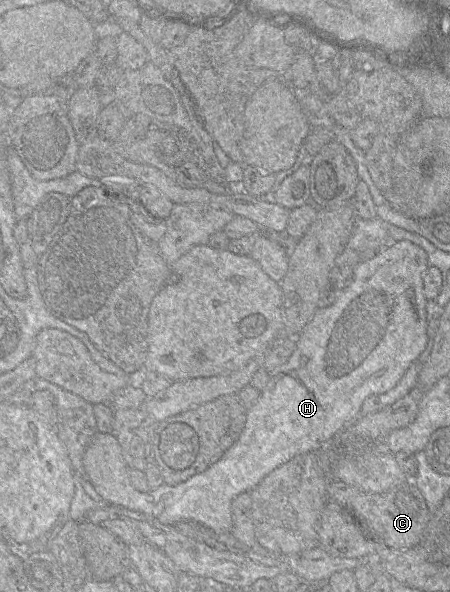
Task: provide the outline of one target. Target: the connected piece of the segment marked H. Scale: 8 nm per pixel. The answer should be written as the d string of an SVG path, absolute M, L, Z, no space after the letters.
M401 240L391 242L388 247L381 250L374 258L361 261L358 263L353 271L353 280L348 287L341 291L336 301L325 308L318 308L306 324L299 335L295 337L296 349L286 363L278 367L271 373L270 379L256 404L248 410L247 420L241 436L237 442L224 454L224 456L213 464L205 472L191 477L184 483L177 486L169 486L163 484L156 490L150 490L147 493L137 491L131 484L129 478L129 468L127 467L122 449L118 440L112 435L102 432L97 432L87 446L83 456L83 468L85 478L92 484L95 491L101 496L103 501L113 507L122 507L131 511L135 511L145 515L146 517L157 521L165 526L175 526L183 521L192 521L211 529L215 533L231 533L232 529L232 502L233 499L244 492L253 490L267 475L274 471L279 466L287 463L294 457L308 453L318 452L322 447L329 444L342 429L348 424L352 423L361 415L361 407L364 400L372 395L381 395L394 388L401 380L410 365L417 361L420 354L425 350L428 342L428 322L427 322L427 303L423 290L424 274L430 267L428 255L426 251L418 245L407 241Z

